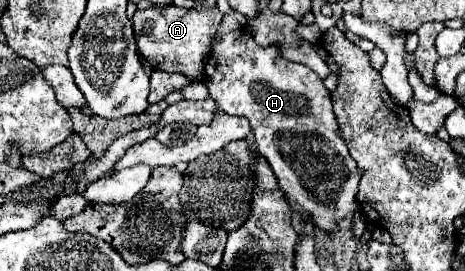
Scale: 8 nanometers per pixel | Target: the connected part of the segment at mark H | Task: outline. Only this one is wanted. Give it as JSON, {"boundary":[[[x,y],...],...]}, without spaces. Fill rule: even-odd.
{"boundary":[[[238,28],[230,34],[212,38],[212,54],[204,68],[204,84],[210,90],[210,98],[222,112],[246,116],[250,120],[256,136],[256,150],[274,170],[286,198],[298,202],[306,212],[310,212],[314,226],[328,234],[340,218],[358,210],[356,194],[360,182],[360,170],[354,158],[348,154],[346,142],[338,130],[332,98],[322,80],[308,66],[286,60],[276,46],[258,46],[248,32],[248,28]]]}

